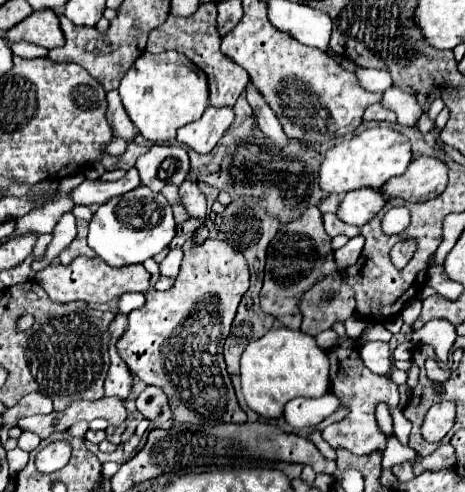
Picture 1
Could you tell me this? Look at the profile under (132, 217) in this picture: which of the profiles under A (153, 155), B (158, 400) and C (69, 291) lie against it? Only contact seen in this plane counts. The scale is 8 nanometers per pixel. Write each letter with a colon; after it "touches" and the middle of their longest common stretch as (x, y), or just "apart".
A: touches (150, 188)
B: apart
C: touches (117, 266)

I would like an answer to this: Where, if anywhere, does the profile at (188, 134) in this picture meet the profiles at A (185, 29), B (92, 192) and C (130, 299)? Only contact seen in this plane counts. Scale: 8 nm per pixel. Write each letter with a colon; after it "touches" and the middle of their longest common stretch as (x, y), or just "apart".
A: touches (220, 106)
B: apart
C: apart

